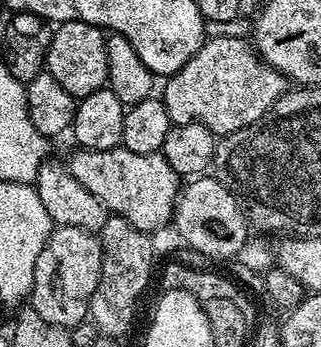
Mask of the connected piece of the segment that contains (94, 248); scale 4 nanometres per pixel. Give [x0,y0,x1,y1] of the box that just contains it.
[32,226,102,328]

